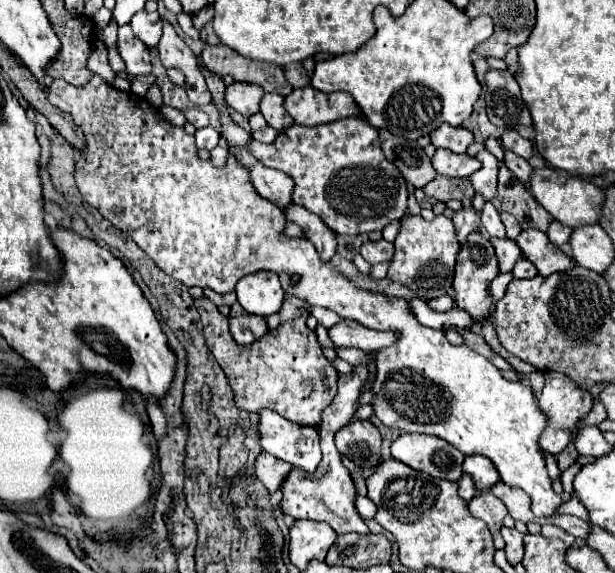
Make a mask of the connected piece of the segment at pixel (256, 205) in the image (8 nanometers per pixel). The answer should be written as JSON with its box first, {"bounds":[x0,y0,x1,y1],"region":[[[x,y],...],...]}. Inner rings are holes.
{"bounds":[46,75,562,517],"region":[[[94,75],[84,87],[74,87],[74,85],[70,85],[70,83],[64,81],[64,79],[54,79],[54,81],[46,87],[46,91],[48,91],[50,103],[52,103],[54,107],[62,109],[62,111],[68,111],[68,113],[74,117],[74,121],[80,125],[82,133],[84,133],[86,147],[84,147],[82,151],[76,151],[76,171],[74,171],[74,179],[76,179],[76,185],[78,185],[78,191],[80,191],[82,199],[84,199],[88,205],[92,205],[94,209],[98,209],[98,211],[102,213],[102,217],[108,219],[114,227],[118,227],[122,233],[130,235],[130,237],[134,239],[134,243],[136,243],[166,275],[182,281],[186,287],[194,287],[194,285],[196,285],[196,287],[210,287],[210,289],[214,289],[216,293],[228,293],[228,291],[234,291],[238,279],[242,279],[242,277],[248,275],[248,273],[254,273],[254,271],[274,271],[274,273],[280,277],[280,283],[282,283],[284,293],[288,293],[288,295],[292,295],[292,297],[298,297],[300,301],[308,303],[310,307],[320,305],[320,307],[332,309],[332,311],[338,313],[342,319],[358,321],[358,323],[370,327],[370,329],[376,329],[376,331],[396,333],[398,339],[396,339],[394,345],[390,345],[390,347],[386,347],[386,349],[374,351],[374,359],[376,359],[376,379],[372,381],[372,391],[374,391],[372,407],[374,407],[374,415],[376,415],[386,427],[398,429],[400,433],[412,433],[412,431],[416,431],[416,433],[438,435],[440,439],[448,441],[450,445],[454,445],[454,447],[456,447],[458,451],[462,451],[464,455],[474,455],[474,453],[478,453],[478,455],[488,457],[488,459],[494,463],[494,467],[498,469],[502,483],[512,485],[512,487],[520,487],[522,491],[526,491],[526,493],[530,495],[530,499],[532,499],[532,513],[534,513],[536,517],[548,517],[548,515],[554,515],[554,513],[556,513],[556,507],[562,503],[562,499],[560,499],[560,495],[556,495],[556,493],[552,491],[552,483],[550,483],[548,473],[546,473],[546,467],[544,467],[542,449],[540,449],[540,445],[538,445],[538,437],[540,437],[540,433],[542,433],[542,429],[544,429],[544,425],[546,425],[546,417],[544,417],[544,413],[540,411],[540,407],[536,405],[534,393],[532,393],[526,385],[522,385],[522,383],[518,383],[518,381],[514,381],[514,383],[506,381],[506,379],[502,377],[502,373],[500,373],[486,357],[482,357],[480,353],[472,351],[472,349],[466,347],[466,345],[454,347],[454,345],[448,343],[448,339],[444,337],[442,331],[436,331],[436,329],[430,329],[430,327],[420,325],[420,321],[416,319],[416,315],[414,315],[414,311],[412,311],[412,305],[410,305],[408,301],[398,299],[398,297],[390,297],[390,295],[384,295],[384,293],[378,293],[378,291],[368,291],[368,289],[356,287],[356,285],[354,285],[348,277],[344,277],[332,263],[324,263],[324,261],[320,259],[320,253],[316,251],[316,247],[314,247],[308,239],[304,239],[304,237],[288,237],[288,235],[284,233],[284,227],[286,227],[284,209],[280,209],[280,207],[264,201],[260,195],[256,195],[256,191],[254,191],[254,187],[252,187],[252,183],[250,183],[250,171],[248,171],[248,167],[240,165],[232,155],[228,155],[224,167],[214,167],[210,161],[198,159],[198,157],[196,157],[194,137],[188,135],[184,129],[174,127],[172,123],[168,123],[168,121],[160,115],[160,111],[158,111],[156,107],[152,107],[144,97],[138,97],[138,95],[134,95],[134,93],[122,93],[122,91],[106,85],[98,75]]]}

